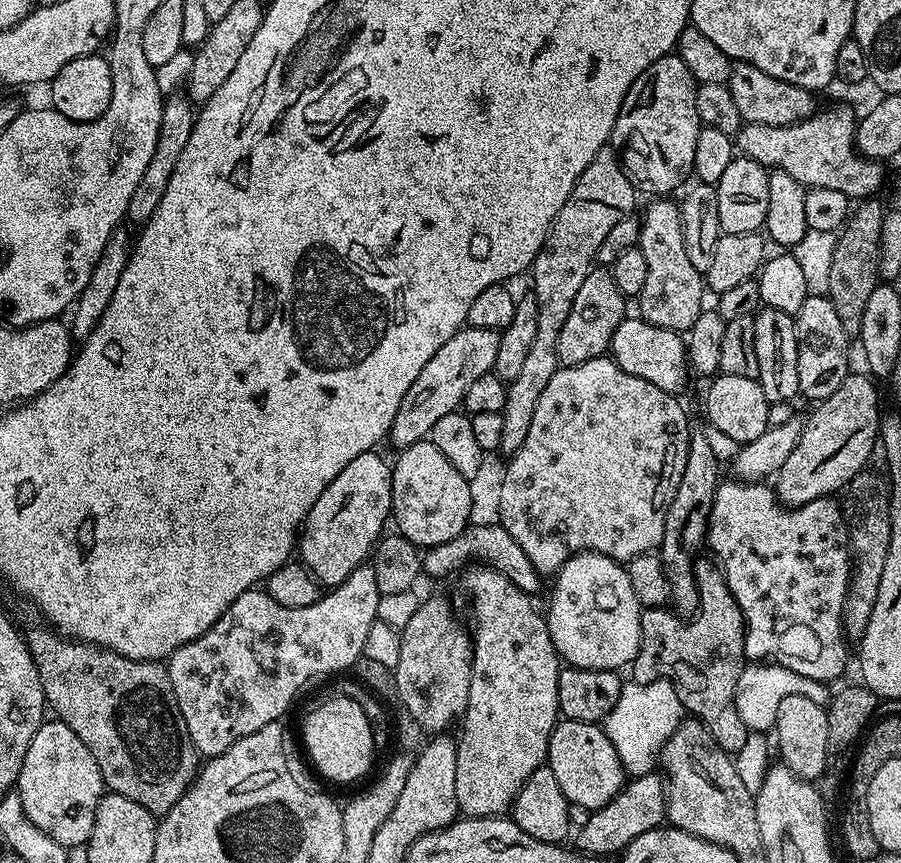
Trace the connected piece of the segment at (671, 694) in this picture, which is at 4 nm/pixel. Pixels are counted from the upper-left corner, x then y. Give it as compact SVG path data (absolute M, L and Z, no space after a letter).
M666 679L655 680L649 684L637 684L635 682L625 683L624 689L620 692L618 703L614 705L614 710L602 721L602 727L610 742L614 742L614 750L618 750L618 758L622 762L625 773L629 777L635 778L644 776L647 772L653 771L661 759L661 752L664 744L674 734L685 719L686 713L682 702L678 698L676 688Z

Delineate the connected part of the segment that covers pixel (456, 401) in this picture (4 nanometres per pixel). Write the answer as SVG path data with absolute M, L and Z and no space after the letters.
M495 328L460 329L422 366L422 374L414 378L414 386L406 390L406 398L402 398L402 406L398 406L398 414L394 414L390 441L396 450L409 448L414 442L425 439L431 433L434 422L446 414L457 411L463 405L466 390L482 378L482 374L494 369L494 358L498 358L498 342L500 332Z

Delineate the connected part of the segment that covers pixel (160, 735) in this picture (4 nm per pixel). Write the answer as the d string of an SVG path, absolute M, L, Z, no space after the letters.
M39 623L30 625L28 632L26 628L26 643L34 662L38 666L38 678L42 678L44 702L50 709L51 715L66 726L70 726L70 730L74 730L74 734L78 734L78 738L82 738L82 742L86 742L86 750L90 750L90 754L94 754L94 762L98 762L98 770L102 770L104 786L108 792L122 794L122 798L130 798L130 802L138 802L138 806L146 806L146 810L150 810L153 816L164 817L184 797L184 791L192 785L198 771L198 763L196 764L198 753L194 742L190 738L190 730L186 730L186 718L182 718L182 710L178 710L178 698L174 698L174 686L168 677L167 667L159 660L126 658L108 648L100 648L96 644L86 644L83 640L61 636L47 623Z

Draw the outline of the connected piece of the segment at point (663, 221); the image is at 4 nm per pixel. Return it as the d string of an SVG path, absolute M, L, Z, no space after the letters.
M656 198L645 210L640 220L640 248L646 258L646 284L638 297L640 303L639 319L650 322L654 326L662 326L666 330L674 330L681 334L698 322L700 313L705 311L704 292L705 277L686 258L686 242L682 234L682 218L679 203L672 198Z

